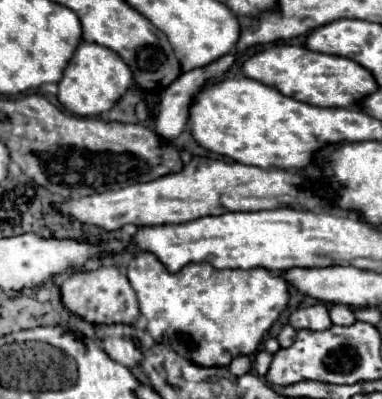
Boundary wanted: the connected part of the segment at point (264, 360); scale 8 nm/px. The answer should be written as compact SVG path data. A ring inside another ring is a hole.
M260 350L258 354L256 354L256 360L254 360L254 370L256 370L256 374L258 376L266 376L266 370L270 368L270 362L272 362L272 356L266 352L266 350Z

